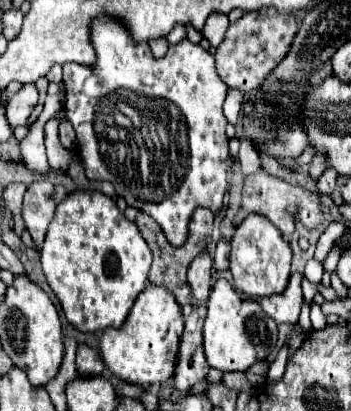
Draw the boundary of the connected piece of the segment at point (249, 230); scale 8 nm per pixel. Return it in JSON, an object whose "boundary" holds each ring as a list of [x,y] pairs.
{"boundary":[[[251,213],[237,229],[231,239],[229,271],[233,275],[233,285],[247,297],[269,297],[273,293],[283,293],[289,283],[291,267],[291,245],[281,237],[275,225],[257,213]]]}

